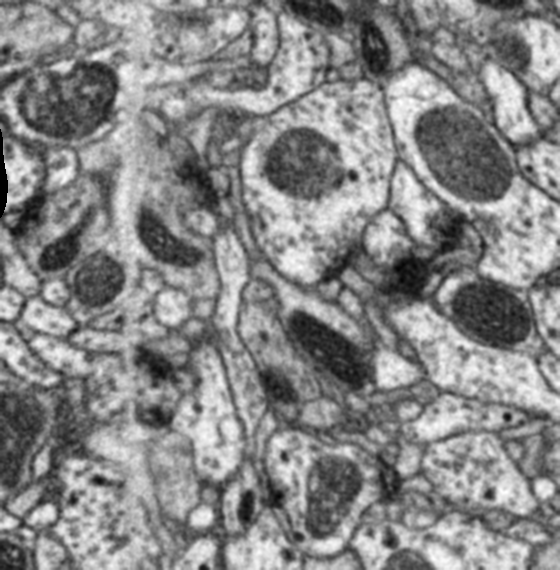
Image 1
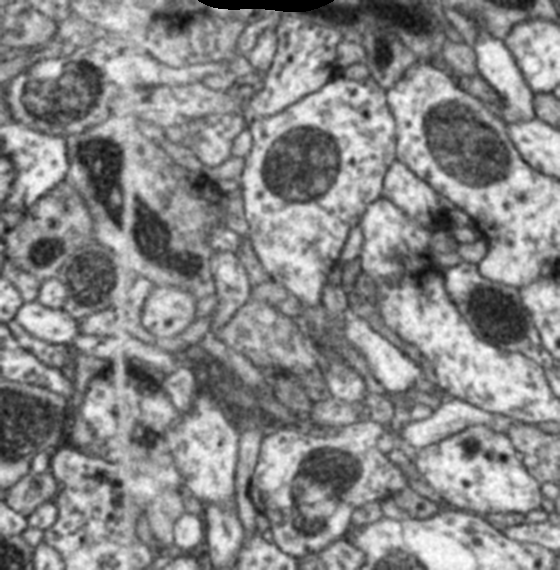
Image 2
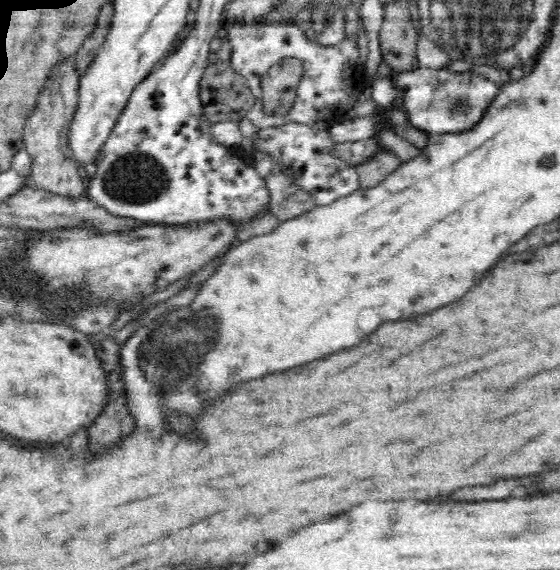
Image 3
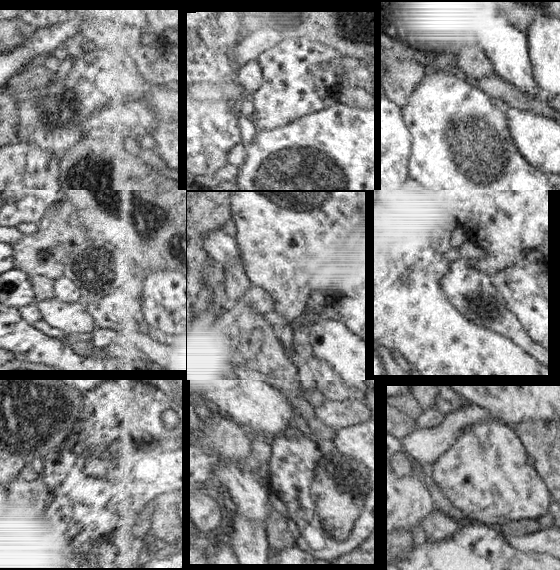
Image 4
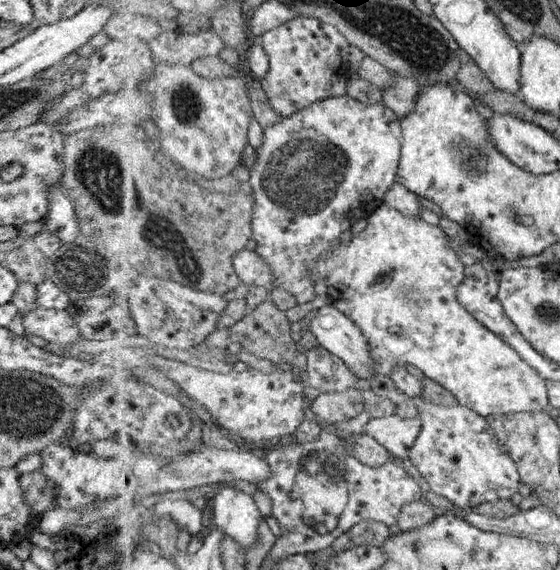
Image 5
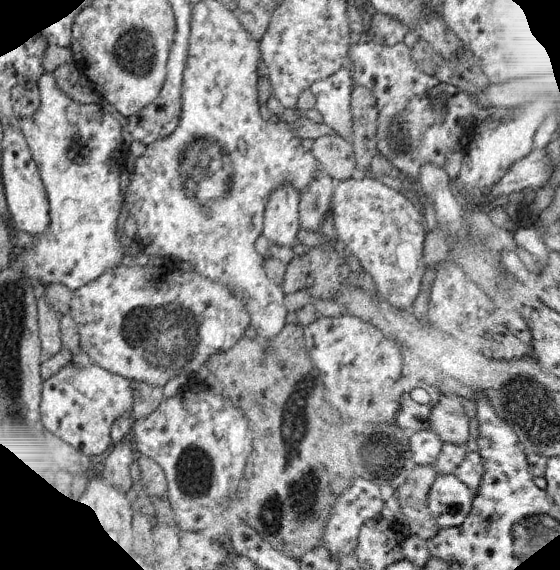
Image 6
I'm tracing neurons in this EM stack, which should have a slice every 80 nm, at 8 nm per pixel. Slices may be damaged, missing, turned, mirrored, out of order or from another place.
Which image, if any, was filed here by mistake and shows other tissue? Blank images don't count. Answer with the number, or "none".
3

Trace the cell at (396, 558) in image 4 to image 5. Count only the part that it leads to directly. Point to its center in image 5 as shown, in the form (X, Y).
(370, 532)

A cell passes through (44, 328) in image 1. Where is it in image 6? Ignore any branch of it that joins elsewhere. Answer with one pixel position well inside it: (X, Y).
(452, 424)

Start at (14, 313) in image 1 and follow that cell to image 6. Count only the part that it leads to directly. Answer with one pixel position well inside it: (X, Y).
(451, 502)

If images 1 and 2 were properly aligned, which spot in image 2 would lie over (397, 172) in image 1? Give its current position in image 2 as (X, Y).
(395, 163)

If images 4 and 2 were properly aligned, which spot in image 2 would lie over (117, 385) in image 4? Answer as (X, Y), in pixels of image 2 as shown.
(112, 389)

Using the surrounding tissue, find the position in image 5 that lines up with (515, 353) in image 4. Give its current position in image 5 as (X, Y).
(519, 363)

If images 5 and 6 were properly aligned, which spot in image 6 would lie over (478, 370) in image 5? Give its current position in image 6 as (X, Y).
(225, 70)

